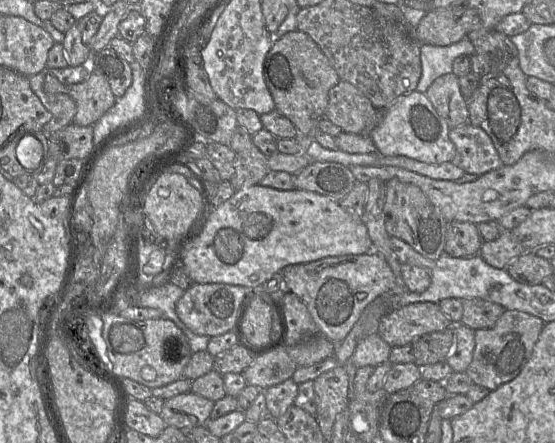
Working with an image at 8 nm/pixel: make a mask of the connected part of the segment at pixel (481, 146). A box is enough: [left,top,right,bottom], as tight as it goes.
[449,123,503,177]

